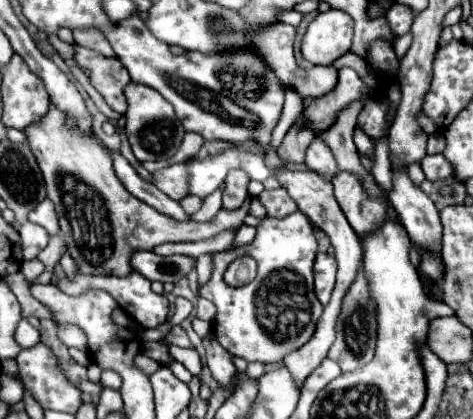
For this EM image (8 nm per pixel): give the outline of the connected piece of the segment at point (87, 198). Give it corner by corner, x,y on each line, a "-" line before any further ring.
54,104
48,114
24,130
30,150
38,160
44,174
48,198
54,202
60,230
68,244
68,254
74,258
82,274
112,274
124,276
132,272
128,258
132,250
152,250
164,242
200,242
224,230
242,226
250,208
250,198
238,210
220,208
208,222
172,222
146,202
132,196
112,166
112,154
106,144
92,134
82,134
78,128
68,126
66,116

